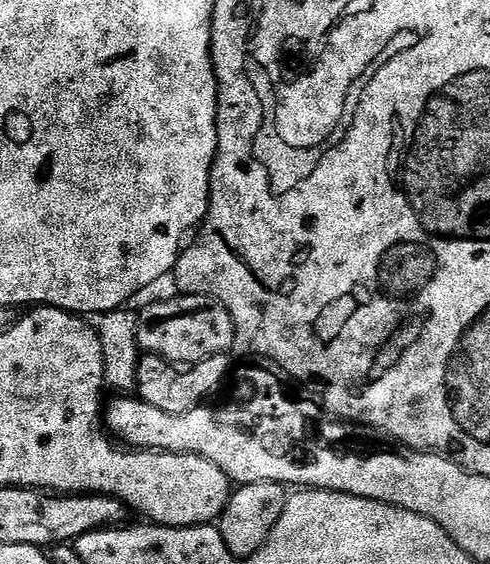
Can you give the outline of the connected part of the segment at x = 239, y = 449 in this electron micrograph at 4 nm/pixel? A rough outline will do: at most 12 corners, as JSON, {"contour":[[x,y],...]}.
{"contour":[[114,397],[104,423],[130,449],[182,451],[231,484],[286,485],[277,417],[199,405],[173,415]]}

